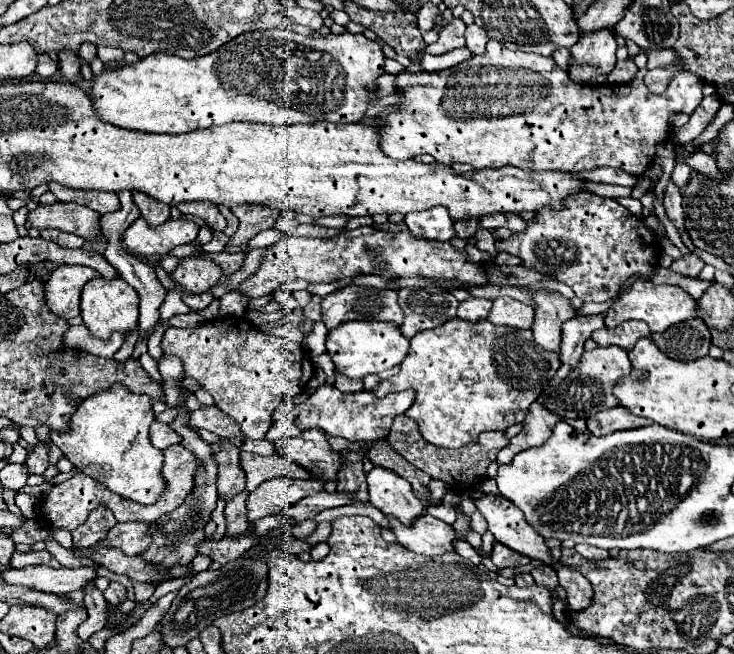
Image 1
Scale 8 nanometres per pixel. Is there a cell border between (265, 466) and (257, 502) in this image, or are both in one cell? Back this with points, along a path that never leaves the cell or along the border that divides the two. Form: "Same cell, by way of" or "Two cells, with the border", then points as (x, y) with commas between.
Two cells, with the border (250, 492), (254, 491), (260, 483), (274, 477), (286, 476), (292, 479), (303, 480), (311, 478)

